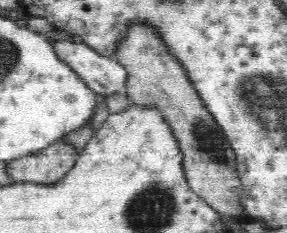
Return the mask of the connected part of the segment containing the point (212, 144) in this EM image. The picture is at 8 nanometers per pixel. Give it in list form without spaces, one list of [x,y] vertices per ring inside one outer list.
[[[148,23],[132,24],[132,32],[128,36],[124,35],[124,44],[116,48],[114,58],[124,65],[127,70],[127,81],[125,92],[129,103],[142,106],[156,106],[163,114],[164,121],[172,128],[176,140],[179,141],[180,153],[183,154],[183,168],[189,187],[214,210],[230,216],[243,214],[243,184],[236,174],[236,158],[233,149],[221,131],[221,127],[215,122],[214,116],[207,110],[204,102],[200,99],[198,92],[193,88],[192,81],[188,79],[188,73],[176,60],[176,55],[172,56],[172,51],[168,47],[164,48],[164,39],[156,36],[156,28],[148,28]]]

